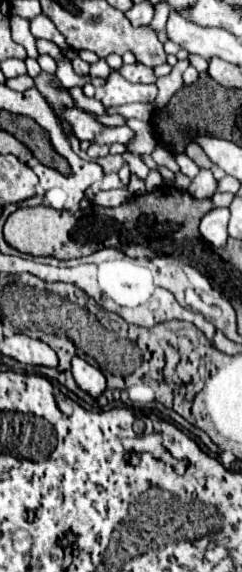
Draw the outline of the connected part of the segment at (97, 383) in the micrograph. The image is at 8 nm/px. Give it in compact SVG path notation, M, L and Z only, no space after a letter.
M78 355L72 357L72 375L74 375L78 387L84 389L86 393L90 393L92 397L98 397L106 389L106 377L102 375L102 371L98 367L86 363Z

